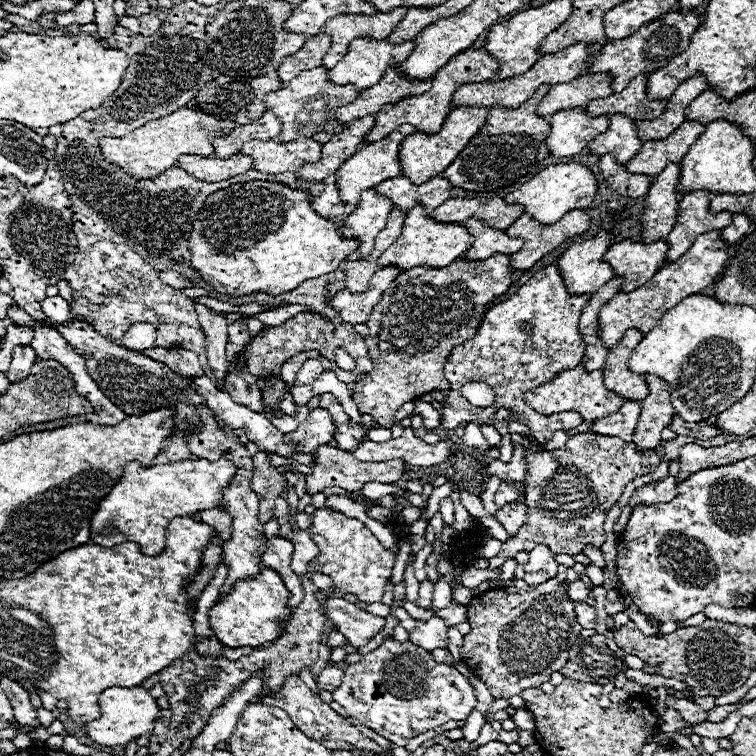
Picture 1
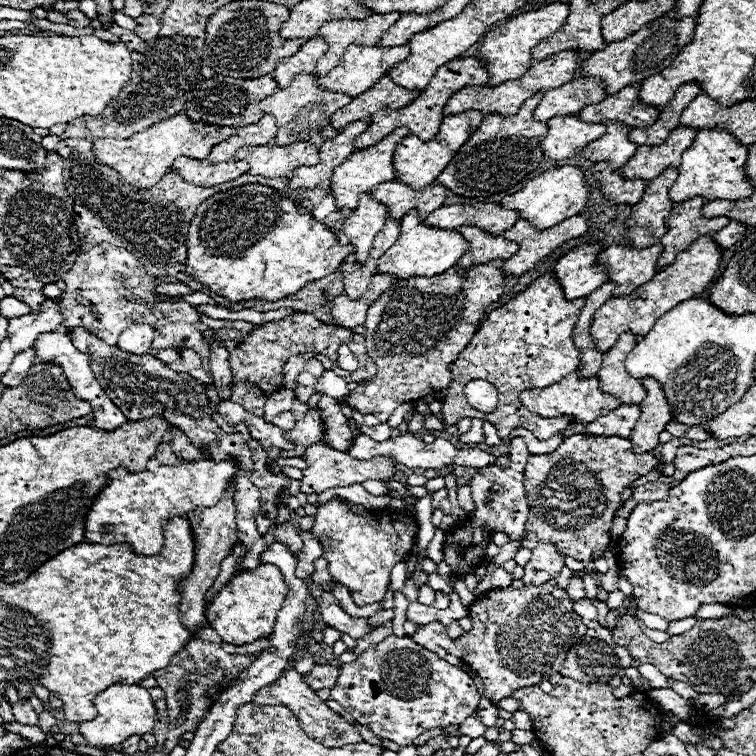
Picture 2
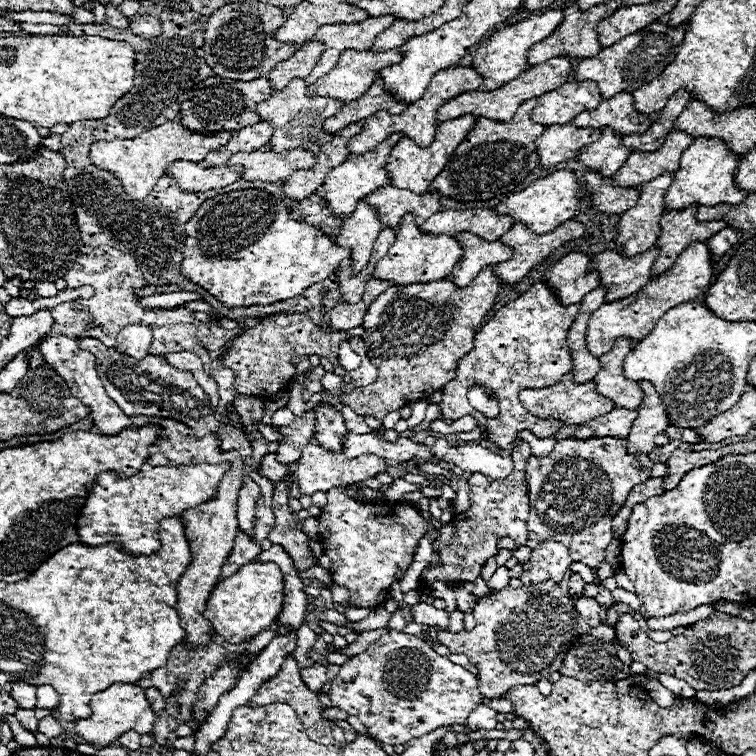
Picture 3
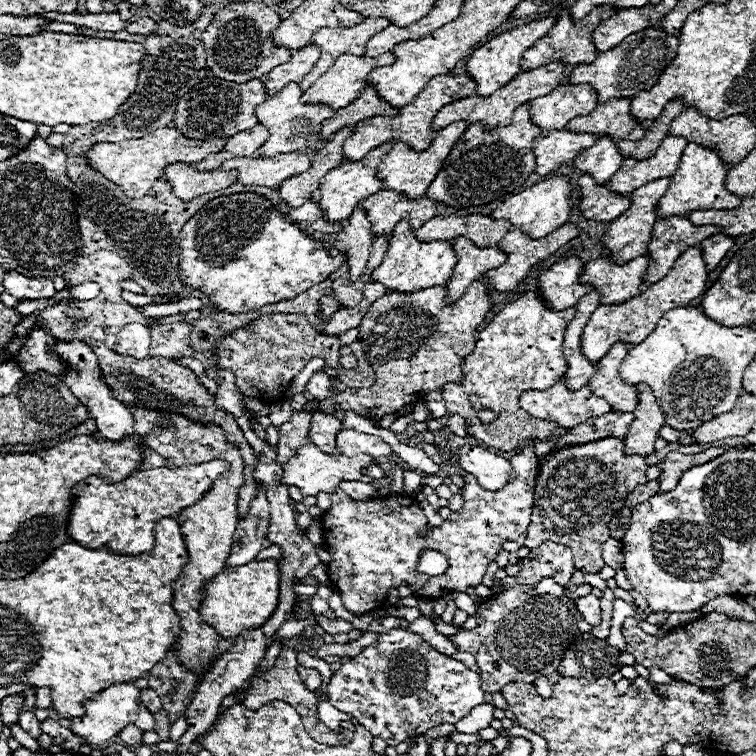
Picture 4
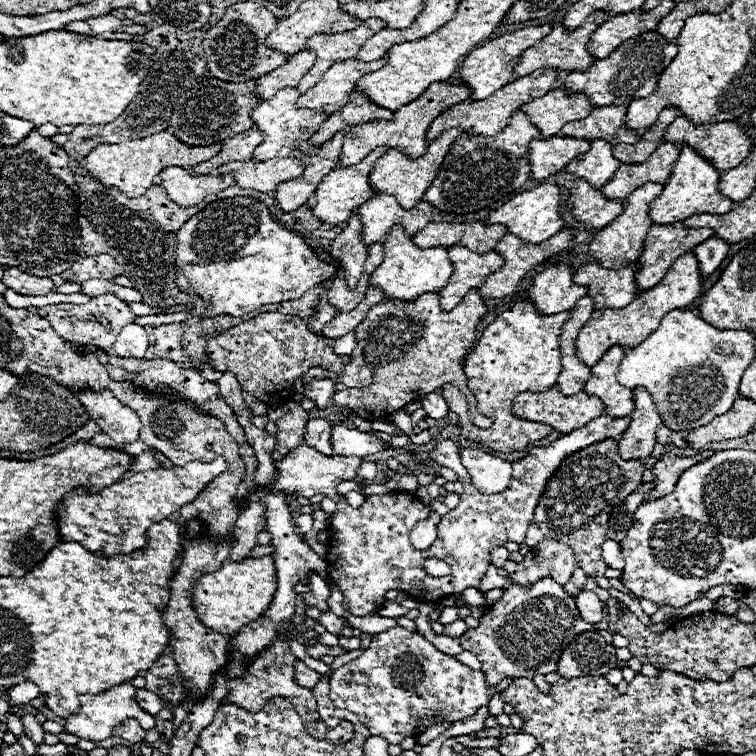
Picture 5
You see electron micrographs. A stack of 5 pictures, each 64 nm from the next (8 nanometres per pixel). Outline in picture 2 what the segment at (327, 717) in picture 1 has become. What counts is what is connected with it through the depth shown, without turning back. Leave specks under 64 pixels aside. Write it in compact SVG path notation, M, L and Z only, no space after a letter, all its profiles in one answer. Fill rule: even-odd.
M288 666L276 682L260 688L258 694L256 694L256 698L254 698L252 702L254 702L254 704L282 704L282 706L288 706L288 708L296 714L296 718L298 718L298 722L300 722L300 728L302 728L312 740L316 740L316 742L320 742L320 744L324 744L324 746L346 746L346 744L352 744L352 742L360 742L360 740L362 740L362 736L354 730L354 726L352 726L350 722L346 722L342 716L334 714L334 712L316 696L316 692L310 690L310 686L306 686L304 678L296 672L294 666ZM336 732L342 734L342 738L334 738Z

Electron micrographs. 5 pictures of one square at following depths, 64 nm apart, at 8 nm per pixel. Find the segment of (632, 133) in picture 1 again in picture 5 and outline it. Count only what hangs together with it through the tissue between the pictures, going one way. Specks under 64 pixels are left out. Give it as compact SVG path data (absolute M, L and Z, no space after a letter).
M592 142L590 150L586 154L582 154L580 158L574 158L570 164L566 164L566 172L586 180L592 188L600 188L614 176L618 166L620 166L620 162L616 162L616 158L612 158L612 144Z

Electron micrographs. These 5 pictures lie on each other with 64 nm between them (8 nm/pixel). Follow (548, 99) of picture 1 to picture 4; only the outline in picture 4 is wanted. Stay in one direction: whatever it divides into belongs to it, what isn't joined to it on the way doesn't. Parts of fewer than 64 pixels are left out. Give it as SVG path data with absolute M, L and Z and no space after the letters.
M558 86L552 94L528 102L532 124L544 132L562 130L572 118L586 116L596 108L596 92L590 86Z

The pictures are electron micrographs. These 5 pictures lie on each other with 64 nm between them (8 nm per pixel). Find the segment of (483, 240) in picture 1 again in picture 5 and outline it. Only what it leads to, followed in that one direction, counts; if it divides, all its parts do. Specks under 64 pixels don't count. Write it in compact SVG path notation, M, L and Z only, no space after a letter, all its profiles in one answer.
M456 244L448 250L452 262L452 276L448 286L440 290L440 308L450 312L472 288L480 288L490 274L504 266L504 258L494 250L488 254L472 254L464 246Z

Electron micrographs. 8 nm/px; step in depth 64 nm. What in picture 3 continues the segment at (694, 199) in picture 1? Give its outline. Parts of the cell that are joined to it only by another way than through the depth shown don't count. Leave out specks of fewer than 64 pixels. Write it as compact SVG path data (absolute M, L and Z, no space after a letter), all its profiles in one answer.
M692 206L692 210L680 210L680 214L666 212L660 218L660 236L654 244L658 248L658 258L652 266L652 278L658 278L670 270L674 260L692 242L702 242L724 228L724 222L696 222L696 208L698 206Z

